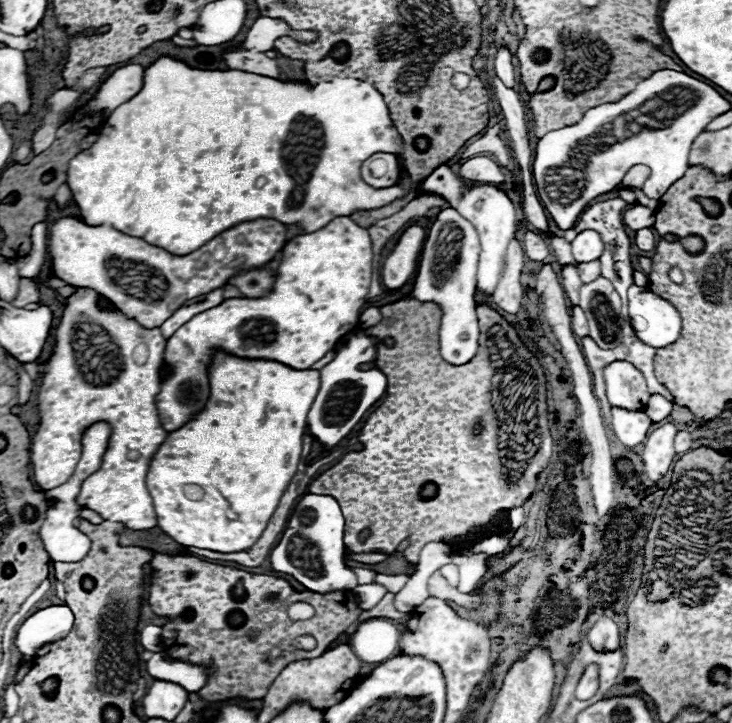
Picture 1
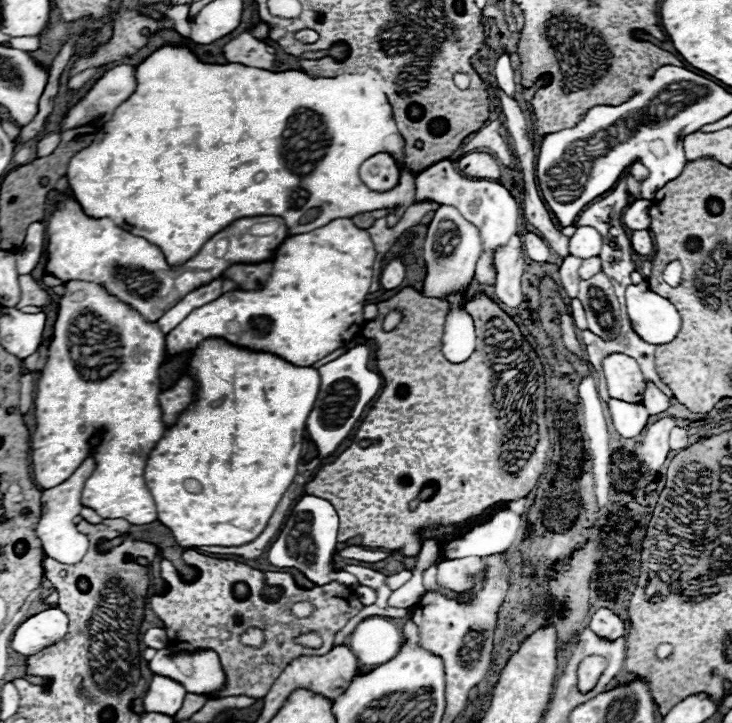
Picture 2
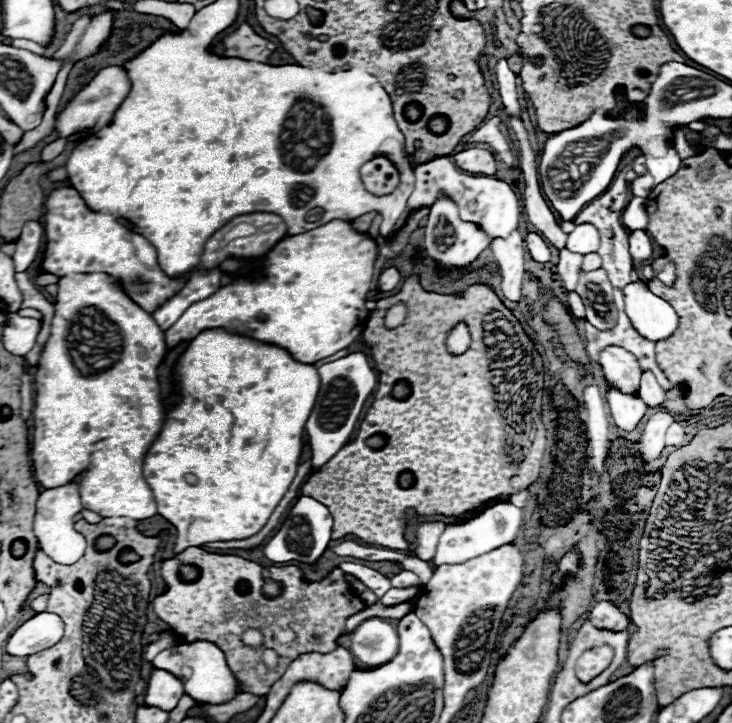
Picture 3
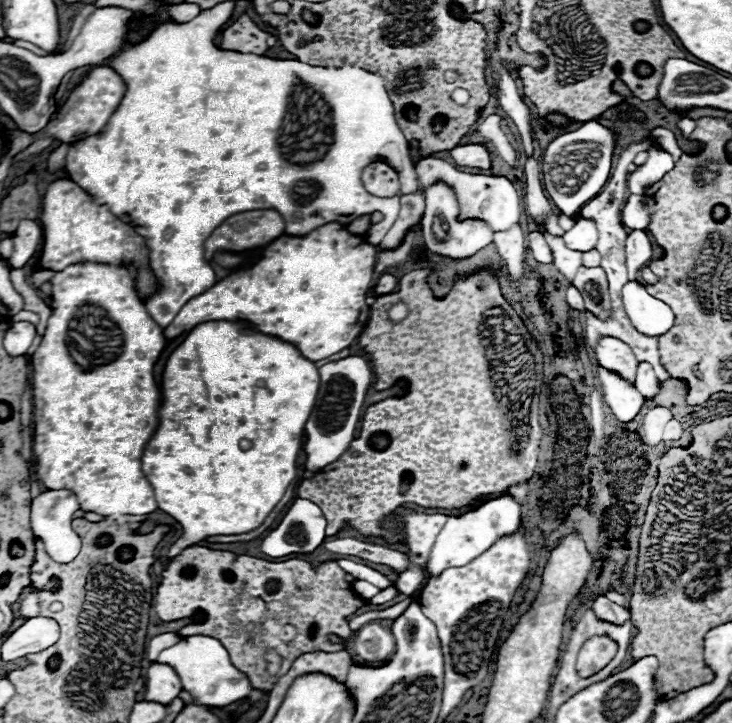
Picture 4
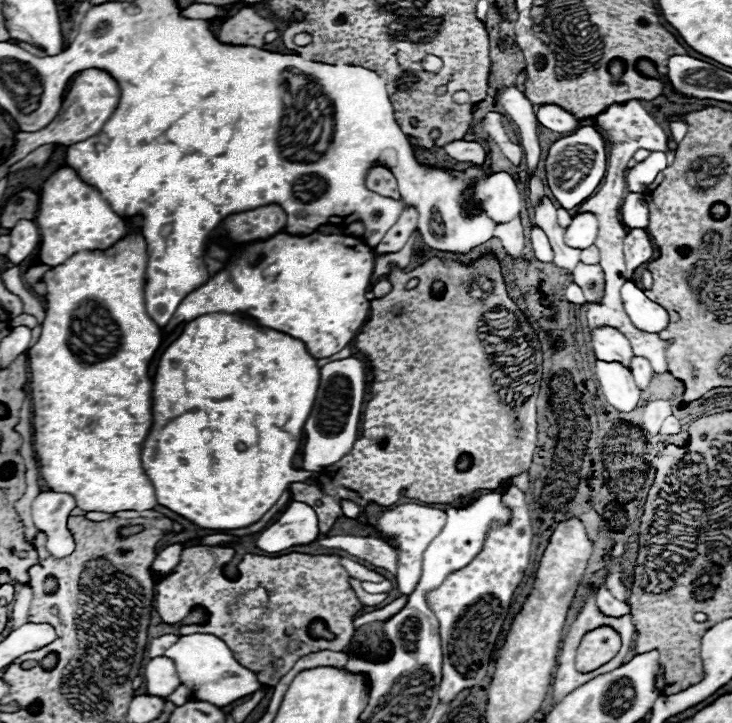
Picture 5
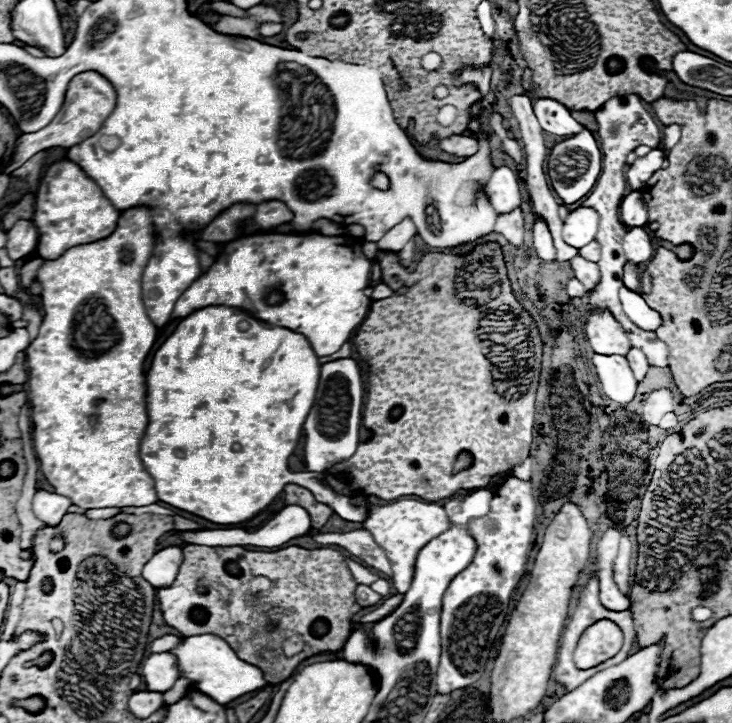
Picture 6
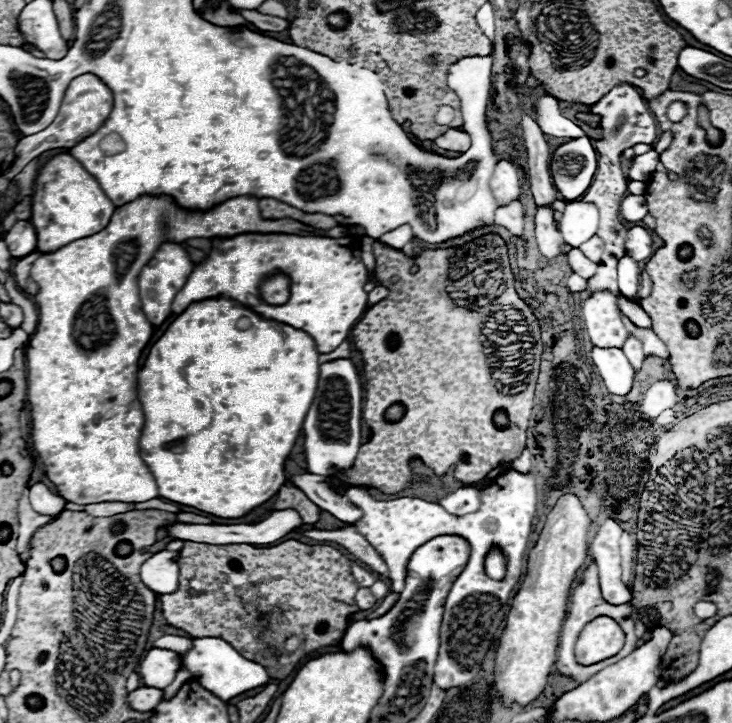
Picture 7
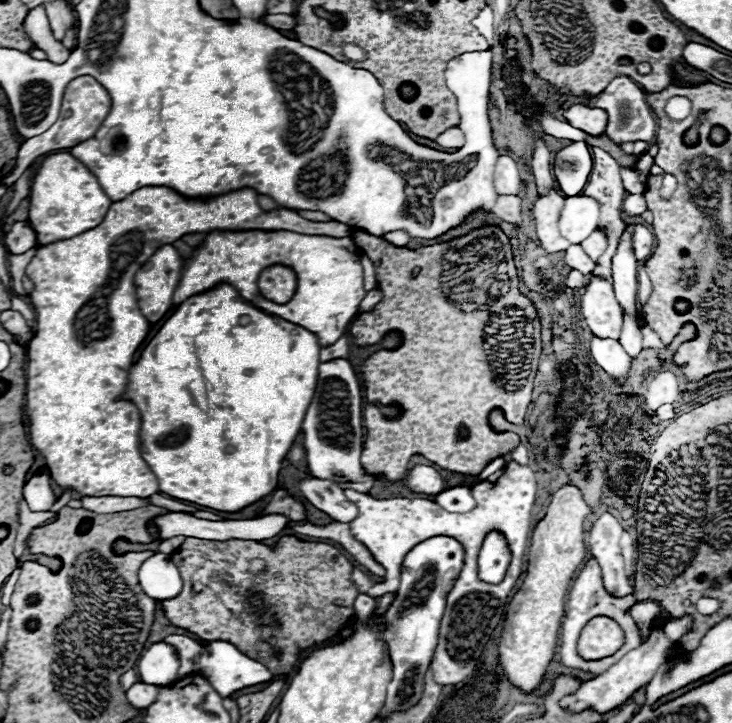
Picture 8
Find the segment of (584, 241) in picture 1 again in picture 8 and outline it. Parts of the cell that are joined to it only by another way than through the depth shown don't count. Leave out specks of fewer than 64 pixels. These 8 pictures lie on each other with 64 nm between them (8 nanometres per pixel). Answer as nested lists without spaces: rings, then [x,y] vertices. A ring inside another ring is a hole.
[[[566,196],[560,210],[558,228],[570,244],[580,244],[598,228],[600,204],[592,196]]]

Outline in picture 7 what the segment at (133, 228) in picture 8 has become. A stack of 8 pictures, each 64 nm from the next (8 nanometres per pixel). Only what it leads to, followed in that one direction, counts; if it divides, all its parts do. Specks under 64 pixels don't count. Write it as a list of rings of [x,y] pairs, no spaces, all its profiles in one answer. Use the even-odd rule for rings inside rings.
[[[164,194],[138,196],[124,206],[116,206],[104,230],[74,240],[56,252],[42,252],[36,264],[32,264],[30,278],[38,284],[38,294],[34,294],[34,302],[38,306],[38,326],[26,346],[26,400],[32,418],[32,446],[44,462],[48,480],[68,502],[146,502],[150,498],[158,498],[156,480],[140,458],[138,448],[144,412],[136,400],[136,370],[140,354],[152,338],[152,324],[140,308],[138,276],[162,242],[184,242],[188,238],[216,236],[228,238],[246,232],[284,232],[330,238],[342,238],[348,234],[348,230],[340,224],[330,230],[322,230],[294,218],[264,220],[256,196],[236,196],[206,212],[184,210]]]

